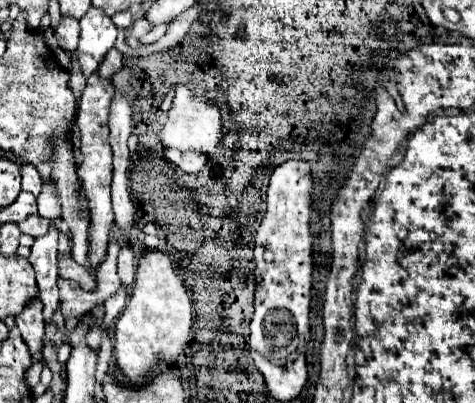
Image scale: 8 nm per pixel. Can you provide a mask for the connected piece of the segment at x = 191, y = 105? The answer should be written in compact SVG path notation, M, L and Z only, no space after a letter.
M176 87L176 97L174 97L174 105L166 117L166 123L160 131L160 141L168 147L176 147L176 149L196 149L196 151L216 151L220 149L220 111L216 105L212 105L206 97L198 97L194 93L190 93L186 87Z

